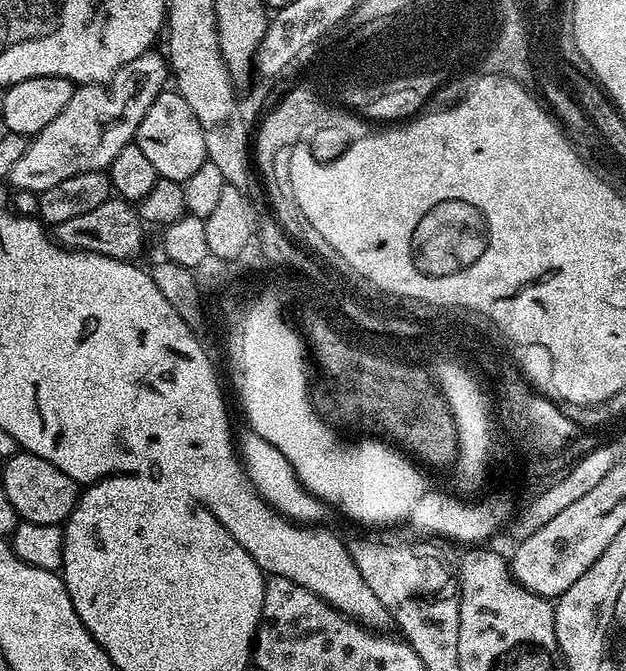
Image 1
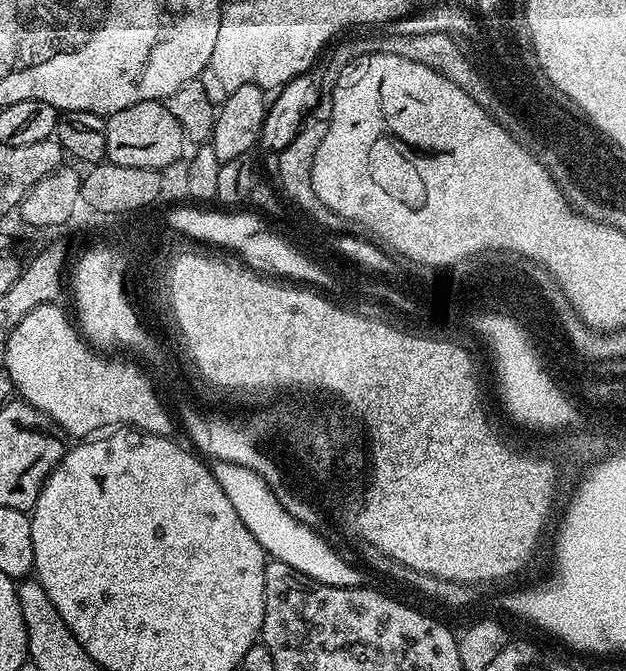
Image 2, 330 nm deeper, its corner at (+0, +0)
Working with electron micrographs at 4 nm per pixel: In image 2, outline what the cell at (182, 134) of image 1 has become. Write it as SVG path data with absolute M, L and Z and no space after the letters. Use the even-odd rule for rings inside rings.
M159 100L138 102L107 117L107 163L161 170L185 155L184 146L186 139L183 127L170 114L166 104Z

